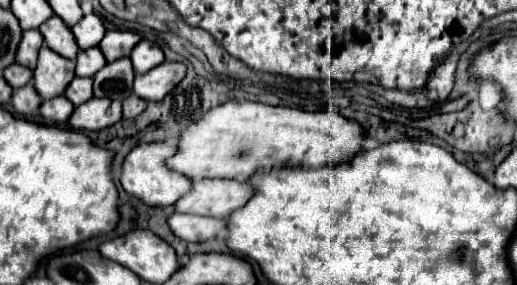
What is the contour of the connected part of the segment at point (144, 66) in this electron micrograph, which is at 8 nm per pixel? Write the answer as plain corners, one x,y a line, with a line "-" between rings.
142,40
134,50
132,50
132,64
136,74
144,74
152,68
156,68
158,64
164,62
164,52
156,42
150,40

